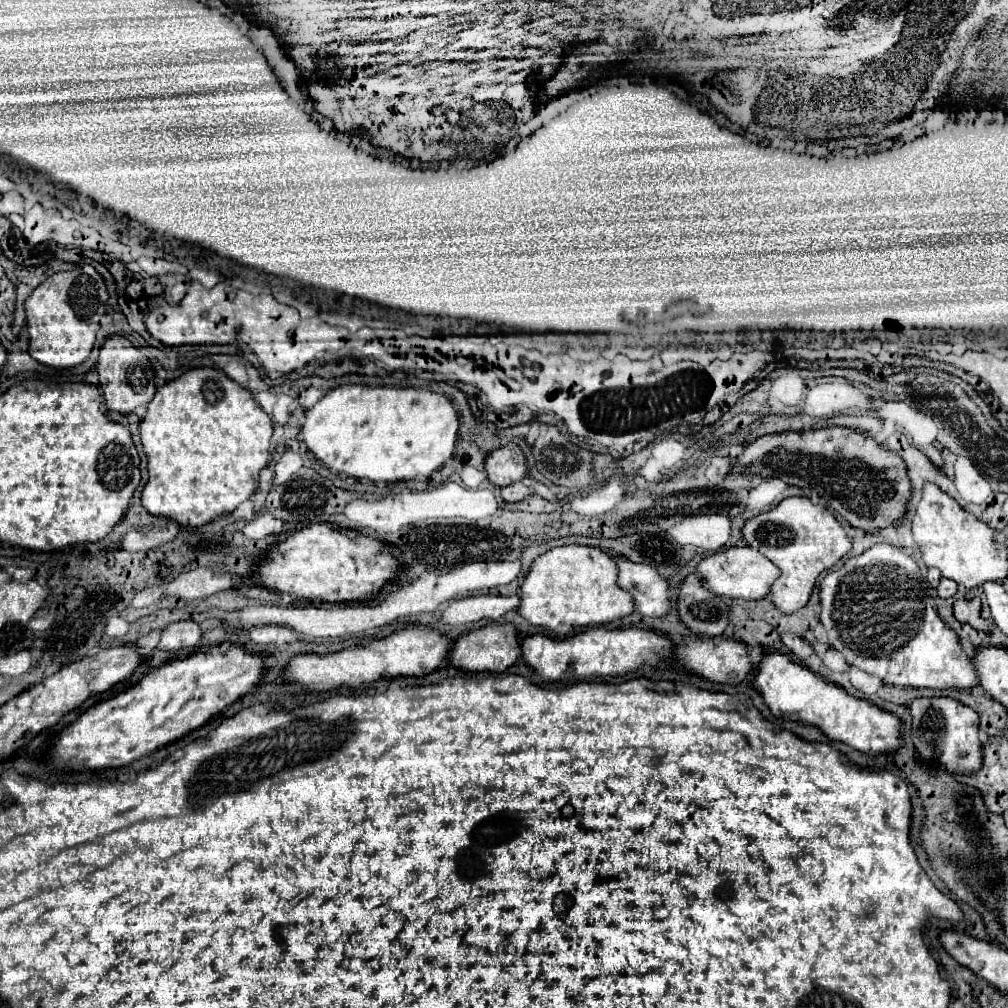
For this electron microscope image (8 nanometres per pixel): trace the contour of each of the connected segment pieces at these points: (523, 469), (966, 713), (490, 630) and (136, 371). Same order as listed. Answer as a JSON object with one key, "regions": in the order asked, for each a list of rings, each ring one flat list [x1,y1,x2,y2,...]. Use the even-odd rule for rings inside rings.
{"regions":[[[518,445,494,449,486,459,486,473,490,483,498,487,508,487,510,483,522,481,528,475,526,457]],[[918,697,910,705,912,741,922,763,942,763,948,771,972,773,982,763,982,745,978,737,978,713,952,697],[932,713,940,719,934,723]],[[490,623,482,629,474,629,462,637,458,637,452,643,452,649,448,653,448,663,464,673,502,673,506,671,510,665,516,663,516,659,520,657,520,645,516,639,516,627,514,625,498,625,498,623]],[[126,347,126,349,100,349,98,357,98,375,100,375,100,389,106,399,106,407,110,411,118,411,122,415,132,413,140,405,148,405,156,393,154,383,154,369,146,365,146,357,142,357,142,351,138,347]]]}

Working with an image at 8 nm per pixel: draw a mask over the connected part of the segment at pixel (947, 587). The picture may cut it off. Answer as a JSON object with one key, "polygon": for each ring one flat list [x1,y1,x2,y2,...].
{"polygon":[[944,577,940,579,940,585,938,585,938,595,940,597,954,597,956,591,958,591,958,585,954,581,944,579]]}

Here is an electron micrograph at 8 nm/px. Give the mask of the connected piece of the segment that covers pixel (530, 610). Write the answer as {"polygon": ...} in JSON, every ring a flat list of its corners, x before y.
{"polygon":[[586,545,554,547,544,555,540,555,538,559,534,559,528,575,520,585,520,605,516,609,516,613,524,621,528,621,530,625,544,627,556,637,574,635,582,629,590,629,596,625,606,625,624,615,630,615,632,611,634,611,632,597,616,587,616,565,612,563,612,559,606,553,602,553,602,549,586,547]]}

